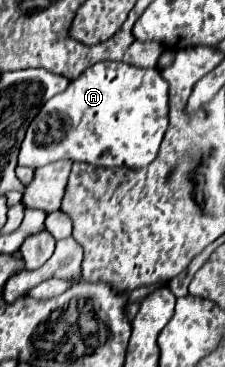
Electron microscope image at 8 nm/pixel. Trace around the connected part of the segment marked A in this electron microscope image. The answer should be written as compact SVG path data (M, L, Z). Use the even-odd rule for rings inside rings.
M100 61L70 81L66 91L44 103L26 131L18 165L34 169L58 159L72 159L96 167L140 169L154 161L166 127L168 83L160 71Z

